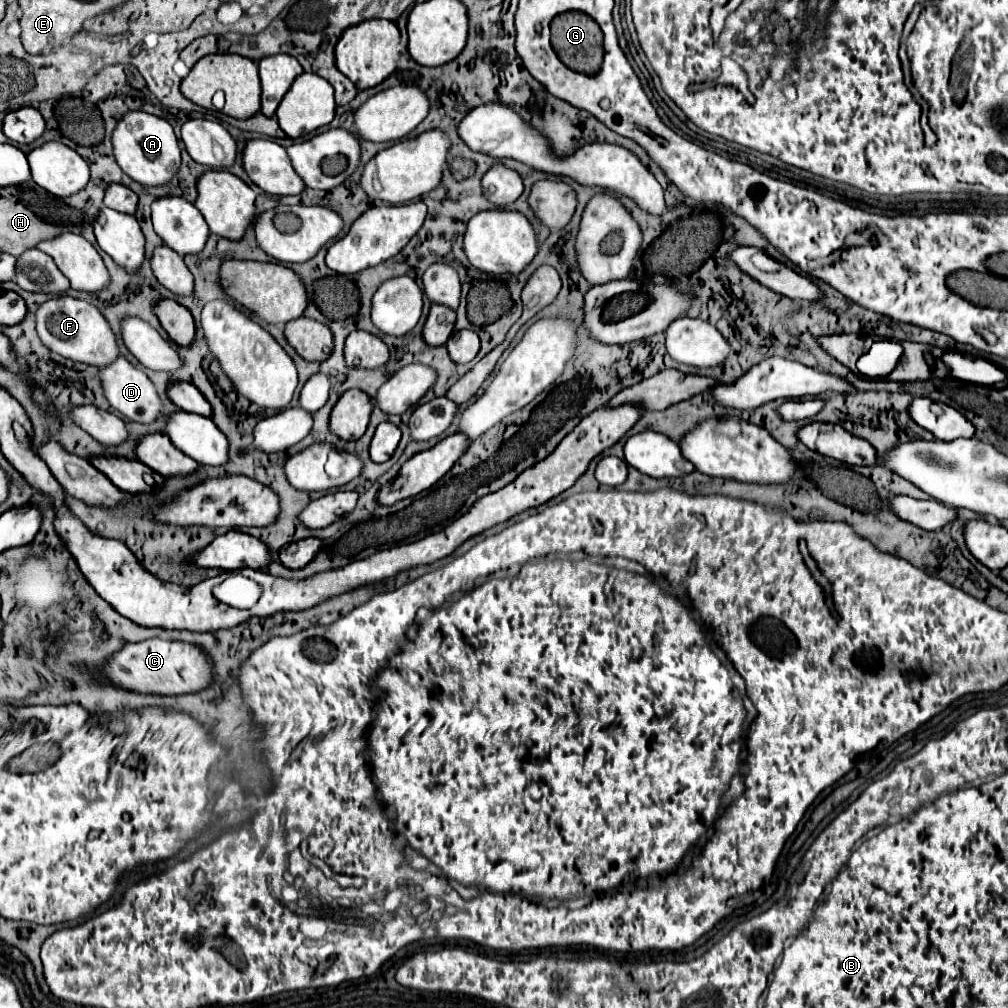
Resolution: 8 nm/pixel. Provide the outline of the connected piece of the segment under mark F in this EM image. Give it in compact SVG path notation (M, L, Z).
M60 295L42 303L36 311L36 331L40 341L48 349L72 361L104 367L120 355L116 347L116 337L112 329L108 327L108 321L102 317L102 313L94 305L82 299Z

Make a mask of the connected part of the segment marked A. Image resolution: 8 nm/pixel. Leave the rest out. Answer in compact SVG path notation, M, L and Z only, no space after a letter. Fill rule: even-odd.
M128 111L112 133L114 157L120 169L142 185L164 185L180 167L180 145L172 131L172 125L156 115L144 111Z

